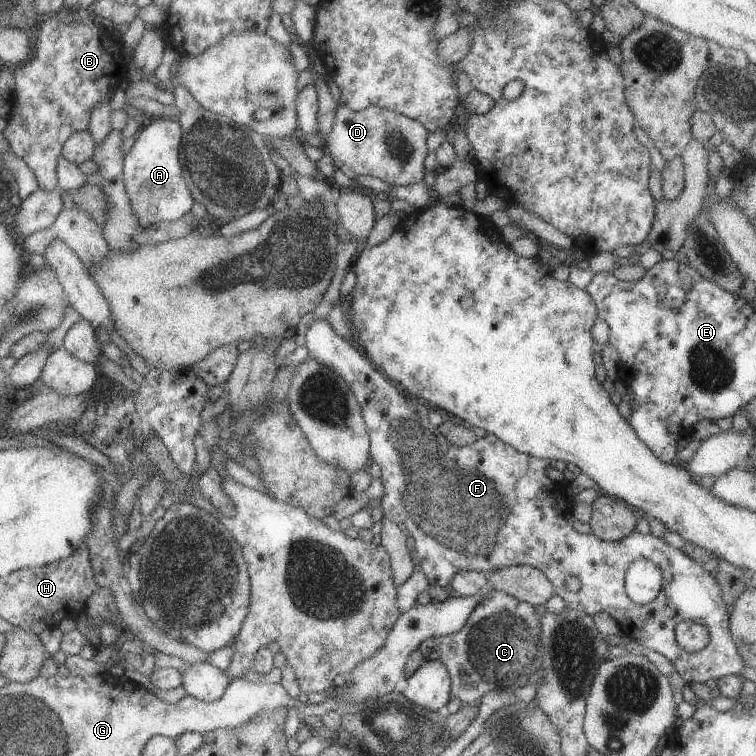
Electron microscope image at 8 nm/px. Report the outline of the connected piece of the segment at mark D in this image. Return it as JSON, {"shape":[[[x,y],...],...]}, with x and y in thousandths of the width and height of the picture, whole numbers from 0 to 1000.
{"shape":[[[452,138],[446,143],[442,164],[437,177],[429,185],[429,197],[439,208],[444,222],[452,225],[458,238],[470,238],[472,233],[487,230],[517,245],[546,245],[561,238],[563,233],[562,209],[566,204],[566,172],[556,161],[528,152],[520,146],[489,139],[485,144],[468,148]]]}

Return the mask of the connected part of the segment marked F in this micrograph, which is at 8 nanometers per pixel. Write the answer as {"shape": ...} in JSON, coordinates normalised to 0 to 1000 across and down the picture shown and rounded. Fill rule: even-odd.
{"shape":[[[433,422],[414,423],[403,443],[403,458],[410,475],[446,492],[470,521],[487,565],[491,608],[504,616],[505,628],[501,634],[508,644],[504,656],[507,683],[520,692],[533,690],[537,694],[537,705],[542,716],[548,717],[549,739],[554,742],[569,774],[595,782],[597,767],[606,755],[638,755],[644,759],[657,751],[698,747],[722,761],[733,774],[734,786],[742,788],[754,806],[772,808],[780,815],[794,808],[804,810],[816,820],[823,839],[843,847],[852,857],[885,870],[893,881],[893,889],[907,903],[934,903],[963,893],[978,894],[985,878],[966,836],[967,804],[955,788],[946,759],[931,746],[918,742],[901,726],[886,722],[862,705],[853,708],[839,701],[817,717],[798,716],[786,706],[765,705],[757,697],[761,667],[749,665],[753,664],[749,639],[733,638],[720,624],[722,616],[745,623],[749,611],[685,598],[651,573],[612,591],[594,586],[567,552],[556,550],[549,544],[544,530],[529,520],[530,513],[501,491],[476,462],[450,444]],[[848,738],[861,741],[874,751],[877,769],[873,783],[862,796],[843,800],[828,783],[827,759],[833,745]],[[751,762],[762,762],[769,767],[766,782],[749,778]],[[907,820],[917,820],[937,832],[939,848],[923,862],[909,862],[893,845],[892,831]]]}

